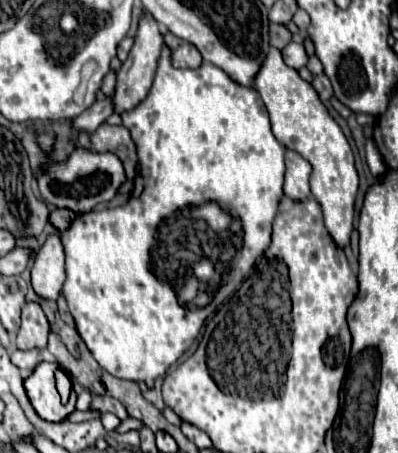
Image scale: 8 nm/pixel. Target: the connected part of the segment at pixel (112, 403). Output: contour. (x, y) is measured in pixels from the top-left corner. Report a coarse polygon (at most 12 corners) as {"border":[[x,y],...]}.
{"border":[[94,396],[90,408],[128,418],[124,406],[110,396]]}

